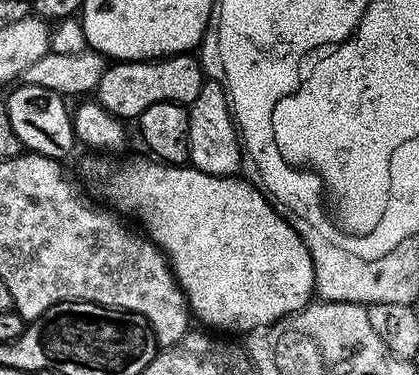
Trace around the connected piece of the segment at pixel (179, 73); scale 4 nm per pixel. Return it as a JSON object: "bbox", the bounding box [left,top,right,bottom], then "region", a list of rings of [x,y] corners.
{"bbox":[94,54,206,122],"region":[[[177,54],[154,60],[122,60],[109,63],[102,74],[102,82],[98,82],[94,99],[111,116],[119,116],[124,122],[135,121],[142,114],[142,110],[154,106],[154,102],[174,102],[175,104],[191,106],[194,98],[198,98],[198,90],[202,90],[206,79],[206,73],[200,69],[199,63],[201,64],[201,61],[192,54]]]}

